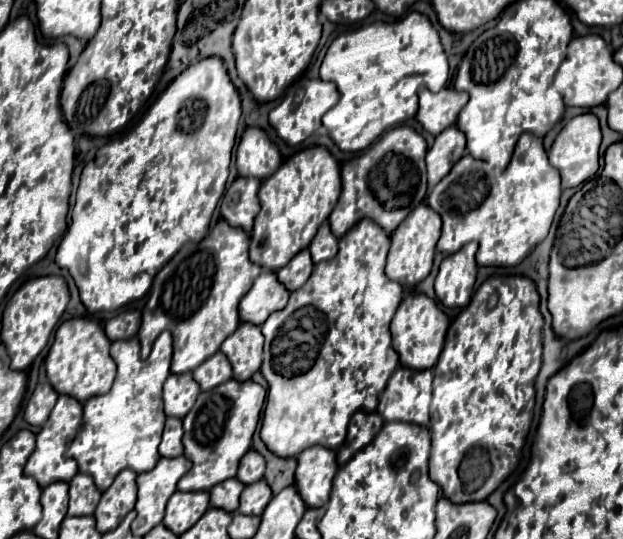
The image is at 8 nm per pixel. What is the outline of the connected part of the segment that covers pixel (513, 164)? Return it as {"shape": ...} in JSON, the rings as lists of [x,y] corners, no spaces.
{"shape":[[[526,132],[520,136],[516,144],[508,168],[490,182],[490,188],[432,188],[428,204],[442,218],[442,236],[438,240],[438,250],[444,254],[454,254],[464,244],[476,240],[480,244],[478,248],[480,266],[518,266],[530,254],[530,250],[546,238],[554,212],[558,210],[560,204],[560,194],[562,194],[560,172],[548,164],[542,138]]]}

